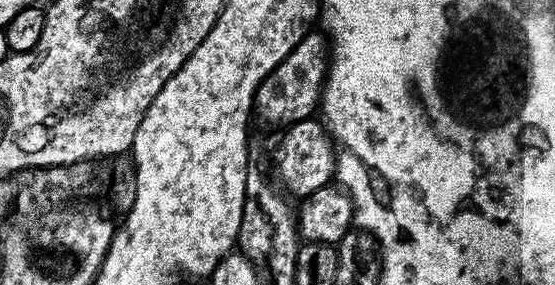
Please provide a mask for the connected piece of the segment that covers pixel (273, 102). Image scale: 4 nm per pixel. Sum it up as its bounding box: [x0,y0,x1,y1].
[253,29,330,128]

